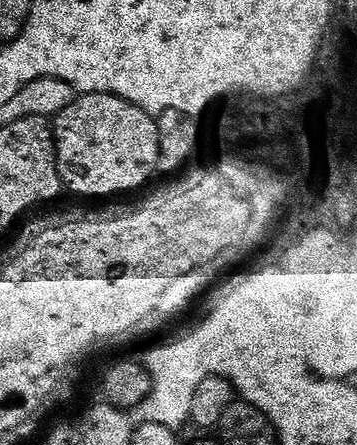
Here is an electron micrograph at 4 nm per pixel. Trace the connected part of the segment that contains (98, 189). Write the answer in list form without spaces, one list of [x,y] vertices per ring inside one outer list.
[[[85,93],[76,96],[75,101],[69,103],[69,107],[65,107],[65,111],[61,111],[53,118],[53,128],[55,130],[55,154],[59,160],[59,174],[64,186],[68,190],[72,189],[73,192],[80,193],[83,197],[111,197],[114,193],[127,193],[130,189],[141,188],[151,176],[156,176],[159,167],[159,122],[152,114],[141,111],[141,107],[137,107],[117,95]]]

